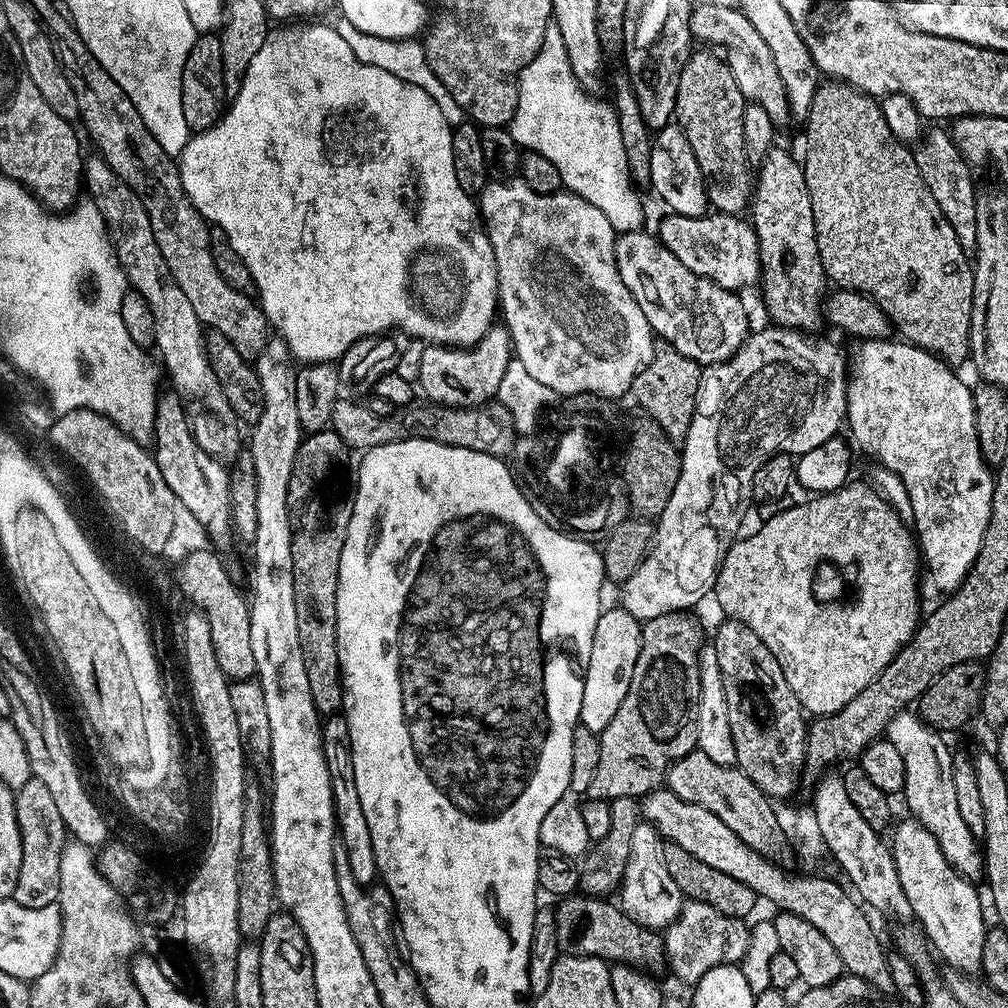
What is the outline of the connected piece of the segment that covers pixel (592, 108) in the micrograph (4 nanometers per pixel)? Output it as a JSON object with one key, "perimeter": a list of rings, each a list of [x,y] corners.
{"perimeter":[[[548,27],[538,54],[520,71],[518,79],[518,106],[511,124],[507,125],[508,133],[514,138],[514,142],[520,145],[521,149],[540,152],[542,158],[550,158],[558,174],[562,174],[564,188],[576,196],[586,198],[590,206],[598,206],[598,210],[606,214],[610,226],[616,233],[641,231],[645,227],[644,204],[640,201],[641,193],[632,183],[627,170],[626,153],[622,146],[622,133],[616,109],[611,103],[603,104],[602,101],[596,100],[600,98],[585,92],[580,83],[572,77],[570,58],[566,54],[566,46],[562,42],[559,28]]]}

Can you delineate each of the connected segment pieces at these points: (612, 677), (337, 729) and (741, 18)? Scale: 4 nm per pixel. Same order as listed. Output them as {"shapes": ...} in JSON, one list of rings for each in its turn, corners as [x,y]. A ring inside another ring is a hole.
{"shapes":[[[[605,607],[594,626],[594,642],[590,646],[590,662],[584,669],[584,693],[582,694],[582,710],[580,724],[586,730],[599,733],[610,726],[610,718],[622,705],[627,688],[633,677],[635,659],[638,658],[641,625],[625,608]]],[[[333,714],[327,717],[320,730],[320,739],[324,741],[324,757],[330,770],[339,843],[346,846],[346,858],[350,858],[350,870],[354,878],[358,878],[358,882],[362,885],[371,885],[378,876],[374,858],[374,842],[370,842],[370,826],[366,826],[366,813],[362,811],[362,801],[358,798],[358,786],[354,786],[354,762],[347,716]]],[[[697,3],[692,9],[690,30],[695,41],[722,44],[725,61],[735,76],[735,84],[747,101],[760,104],[777,126],[782,126],[791,117],[789,99],[786,98],[785,84],[774,63],[770,46],[754,29],[750,20],[735,7],[705,5]]]]}

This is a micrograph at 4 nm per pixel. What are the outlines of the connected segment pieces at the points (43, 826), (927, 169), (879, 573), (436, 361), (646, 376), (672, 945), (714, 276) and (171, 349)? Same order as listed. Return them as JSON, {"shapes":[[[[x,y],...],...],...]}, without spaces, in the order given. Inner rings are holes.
{"shapes":[[[[38,779],[28,780],[15,789],[16,817],[22,838],[22,866],[11,899],[27,908],[41,908],[56,904],[60,899],[60,871],[62,850],[69,843],[70,835],[63,824],[61,813],[50,795],[49,787]]],[[[932,126],[929,128],[932,129],[929,132],[927,129],[923,133],[922,139],[914,148],[918,174],[922,174],[930,194],[934,194],[934,202],[938,202],[938,206],[942,210],[942,214],[946,214],[946,222],[950,222],[950,226],[954,226],[954,234],[958,234],[960,245],[966,250],[975,249],[978,189],[972,185],[969,177],[970,166],[960,151],[956,149],[956,143],[952,141],[951,135],[945,129],[944,132],[940,129],[943,127]]],[[[848,482],[836,492],[816,494],[808,499],[812,500],[806,501],[805,504],[796,504],[793,508],[781,507],[780,512],[759,525],[761,528],[757,532],[750,533],[748,537],[745,535],[743,538],[737,539],[736,543],[730,546],[716,579],[714,600],[724,607],[726,612],[724,614],[727,617],[741,620],[750,630],[754,630],[759,638],[762,638],[762,642],[770,648],[770,652],[784,667],[786,680],[797,696],[804,712],[808,714],[813,712],[811,715],[819,718],[833,716],[838,710],[842,710],[842,706],[849,704],[855,696],[862,694],[862,690],[866,690],[866,686],[870,686],[870,682],[874,682],[874,678],[878,678],[878,674],[882,674],[884,667],[916,635],[916,629],[922,620],[920,592],[916,589],[916,575],[919,572],[921,575],[922,564],[918,559],[918,544],[914,539],[913,529],[906,523],[905,517],[899,516],[896,509],[876,491],[871,483],[854,484],[854,482]],[[825,562],[839,566],[844,570],[847,570],[846,568],[852,564],[853,570],[856,571],[856,597],[853,598],[852,604],[844,604],[845,602],[820,603],[816,600],[815,594],[812,593],[812,580],[815,577],[816,569]]],[[[494,326],[470,348],[428,346],[422,354],[422,370],[418,388],[434,404],[451,408],[478,408],[497,395],[507,364],[513,360],[512,336],[503,326]]],[[[663,342],[655,345],[650,362],[636,375],[631,391],[636,392],[636,400],[643,411],[674,442],[682,442],[690,430],[694,418],[694,406],[698,398],[698,382],[702,368],[686,355],[680,354],[674,346]]],[[[685,899],[675,922],[663,933],[664,955],[672,972],[687,986],[694,986],[714,966],[739,965],[748,948],[749,925],[741,917],[722,914],[706,902]]],[[[730,212],[702,216],[668,214],[660,224],[658,237],[666,250],[674,254],[683,266],[717,283],[718,286],[743,290],[760,278],[760,251],[756,231],[747,219]]],[[[92,154],[92,157],[89,155],[85,159],[82,180],[106,222],[112,249],[124,267],[131,291],[142,294],[142,298],[146,298],[146,306],[150,306],[150,314],[154,314],[154,348],[164,355],[163,371],[176,387],[173,388],[174,394],[184,407],[198,446],[202,446],[202,450],[209,452],[221,464],[231,465],[231,460],[240,456],[242,421],[234,414],[230,402],[226,402],[226,394],[222,394],[222,386],[218,386],[218,378],[214,378],[214,370],[210,370],[204,349],[206,329],[200,323],[198,314],[194,314],[194,306],[190,306],[186,293],[180,289],[178,282],[174,282],[174,274],[170,274],[170,266],[166,266],[166,258],[162,258],[158,242],[154,242],[154,230],[150,230],[146,206],[142,206],[138,194],[122,183],[99,155]]]]}

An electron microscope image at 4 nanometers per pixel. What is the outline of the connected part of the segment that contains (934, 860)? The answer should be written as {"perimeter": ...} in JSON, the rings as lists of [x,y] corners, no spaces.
{"perimeter":[[[907,818],[900,825],[895,825],[896,833],[890,838],[890,847],[894,862],[897,864],[898,879],[902,884],[902,890],[910,900],[913,907],[915,921],[920,922],[925,937],[930,941],[935,955],[940,956],[945,965],[950,968],[959,969],[962,973],[976,974],[981,971],[983,962],[982,952],[984,950],[984,934],[986,923],[984,924],[984,908],[980,905],[980,896],[976,893],[977,885],[968,880],[950,862],[946,860],[946,854],[942,854],[942,846],[938,846],[938,838],[926,830],[919,820]]]}

